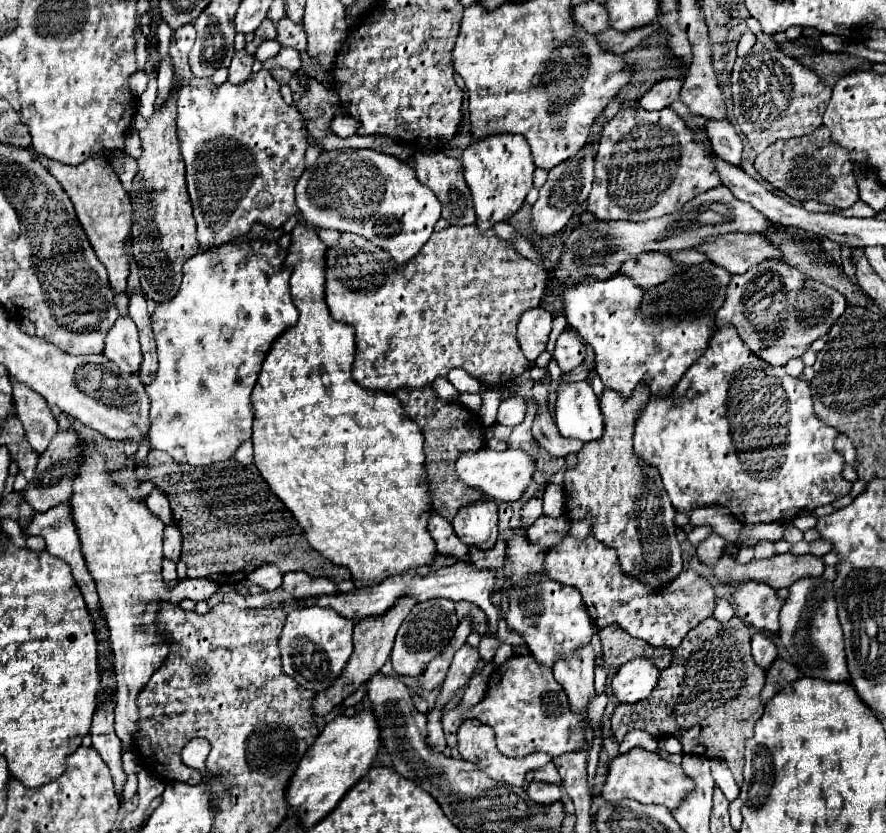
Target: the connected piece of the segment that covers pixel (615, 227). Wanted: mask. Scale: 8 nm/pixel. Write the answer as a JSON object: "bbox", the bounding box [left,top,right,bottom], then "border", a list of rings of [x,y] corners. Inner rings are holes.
{"bbox":[553,186,773,282],"border":[[[719,186],[715,190],[695,196],[681,210],[661,216],[657,220],[647,220],[647,222],[595,220],[589,224],[575,226],[563,242],[561,256],[559,256],[553,272],[559,282],[575,282],[577,278],[589,278],[589,276],[607,280],[607,278],[619,274],[621,262],[625,262],[625,258],[637,256],[641,252],[669,254],[673,250],[687,250],[687,248],[701,246],[705,242],[713,242],[721,234],[745,232],[745,234],[765,236],[765,234],[769,234],[771,228],[773,228],[773,222],[769,218],[765,218],[757,208],[733,198],[729,188]]]}

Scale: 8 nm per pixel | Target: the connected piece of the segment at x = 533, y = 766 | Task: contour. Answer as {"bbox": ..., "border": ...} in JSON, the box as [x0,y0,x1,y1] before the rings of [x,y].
{"bbox":[457,720,551,786],"border":[[[465,720],[459,730],[457,730],[457,748],[461,752],[461,758],[467,760],[467,762],[473,762],[479,770],[483,770],[485,774],[489,774],[495,782],[507,782],[507,784],[513,784],[513,786],[523,786],[525,782],[525,774],[529,770],[537,770],[541,766],[545,766],[547,762],[551,762],[549,754],[529,754],[525,758],[509,758],[509,756],[503,756],[497,746],[495,746],[495,734],[493,734],[493,728],[477,722],[477,720]]]}

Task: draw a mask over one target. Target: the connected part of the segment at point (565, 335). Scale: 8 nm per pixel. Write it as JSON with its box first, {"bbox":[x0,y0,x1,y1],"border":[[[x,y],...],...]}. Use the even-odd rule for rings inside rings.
{"bbox":[553,330,585,372],"border":[[[563,330],[561,336],[557,338],[553,356],[561,370],[567,372],[577,368],[585,358],[585,346],[581,342],[581,336],[575,330]]]}

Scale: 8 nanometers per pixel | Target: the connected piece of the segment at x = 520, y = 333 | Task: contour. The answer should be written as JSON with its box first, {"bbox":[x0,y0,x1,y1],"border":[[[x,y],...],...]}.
{"bbox":[517,308,553,362],"border":[[[543,308],[527,310],[521,316],[517,326],[517,342],[529,362],[535,362],[535,358],[545,350],[551,334],[551,324],[553,316]]]}

